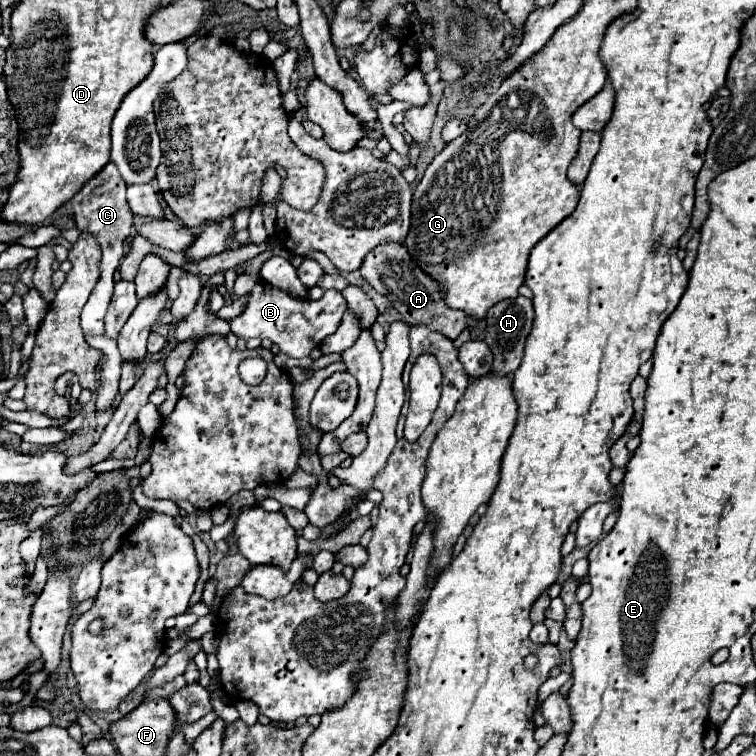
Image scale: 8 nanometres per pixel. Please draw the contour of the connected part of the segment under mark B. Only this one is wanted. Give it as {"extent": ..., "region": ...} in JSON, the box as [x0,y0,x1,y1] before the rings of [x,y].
{"extent":[230,280,346,358],"region":[[[260,280],[250,292],[250,302],[246,304],[244,312],[230,320],[230,326],[238,338],[270,338],[280,348],[280,352],[292,358],[306,358],[314,348],[322,344],[326,336],[336,332],[344,312],[346,300],[338,290],[326,290],[320,300],[310,302],[296,300],[284,290]]]}

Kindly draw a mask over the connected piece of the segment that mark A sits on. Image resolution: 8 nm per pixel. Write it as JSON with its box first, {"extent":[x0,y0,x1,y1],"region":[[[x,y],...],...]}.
{"extent":[360,242,468,340],"region":[[[388,242],[370,250],[360,268],[362,278],[382,296],[386,296],[394,308],[404,316],[406,324],[424,324],[434,332],[444,334],[450,340],[456,340],[458,334],[466,328],[468,316],[462,310],[450,310],[444,302],[444,296],[438,288],[438,282],[424,274],[406,252],[404,244]]]}

